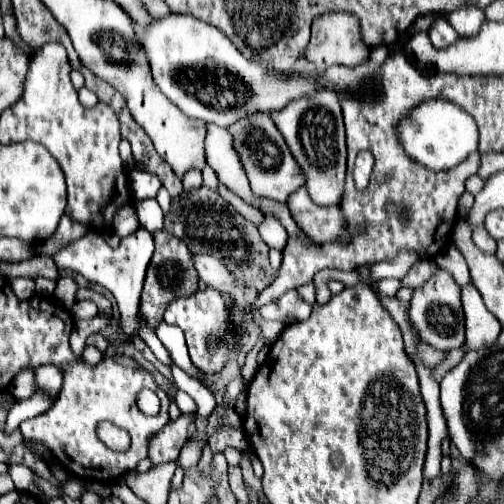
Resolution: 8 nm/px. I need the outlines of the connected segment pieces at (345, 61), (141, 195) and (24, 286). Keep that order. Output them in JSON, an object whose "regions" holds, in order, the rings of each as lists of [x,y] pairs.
{"regions":[[[[328,11],[328,13],[314,19],[314,23],[312,23],[312,39],[310,39],[308,47],[306,47],[306,57],[316,67],[324,69],[324,67],[330,67],[330,65],[336,65],[336,63],[346,65],[346,67],[354,67],[354,65],[366,61],[368,55],[370,55],[370,47],[362,39],[360,19],[354,13]]],[[[132,169],[130,171],[130,191],[132,191],[134,201],[156,197],[160,187],[162,187],[162,183],[156,175],[152,175],[148,171],[142,171],[142,169]]],[[[16,277],[10,285],[12,285],[12,289],[14,289],[14,293],[16,293],[18,299],[30,299],[34,295],[34,279]]]]}

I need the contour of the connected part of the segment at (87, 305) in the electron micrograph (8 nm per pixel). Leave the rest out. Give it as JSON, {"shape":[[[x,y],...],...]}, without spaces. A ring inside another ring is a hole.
{"shape":[[[78,301],[72,307],[72,315],[76,319],[92,319],[98,315],[98,307],[92,301]]]}

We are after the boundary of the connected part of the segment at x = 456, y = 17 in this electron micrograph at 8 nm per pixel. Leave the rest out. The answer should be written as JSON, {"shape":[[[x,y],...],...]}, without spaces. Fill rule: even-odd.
{"shape":[[[460,7],[448,15],[448,21],[460,33],[460,37],[472,37],[480,31],[486,17],[480,7]]]}

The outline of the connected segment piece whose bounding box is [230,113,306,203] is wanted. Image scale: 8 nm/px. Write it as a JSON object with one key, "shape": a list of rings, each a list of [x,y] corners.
{"shape":[[[268,113],[250,115],[248,119],[240,119],[238,123],[230,127],[230,131],[236,137],[236,149],[240,151],[240,157],[244,159],[244,169],[248,171],[250,187],[252,191],[256,191],[256,195],[286,203],[288,195],[304,185],[306,173],[300,169],[298,161],[294,159],[292,151],[286,145],[286,139],[276,129]]]}

